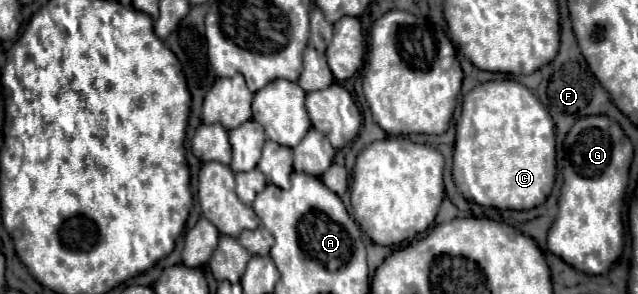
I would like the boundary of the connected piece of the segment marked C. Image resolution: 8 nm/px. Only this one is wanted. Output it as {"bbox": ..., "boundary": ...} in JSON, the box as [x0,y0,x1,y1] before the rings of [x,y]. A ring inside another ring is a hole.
{"bbox":[452,81,556,209],"boundary":[[[488,81],[478,85],[476,89],[472,89],[466,97],[464,97],[464,105],[462,105],[462,117],[456,123],[456,147],[454,147],[454,165],[452,165],[452,177],[456,187],[460,189],[460,193],[470,199],[476,201],[478,205],[492,205],[498,209],[534,209],[538,205],[542,205],[548,195],[552,193],[554,187],[554,177],[556,177],[556,135],[554,135],[554,121],[550,119],[550,113],[546,111],[546,107],[542,107],[542,103],[538,103],[538,99],[520,83],[516,81]]]}

